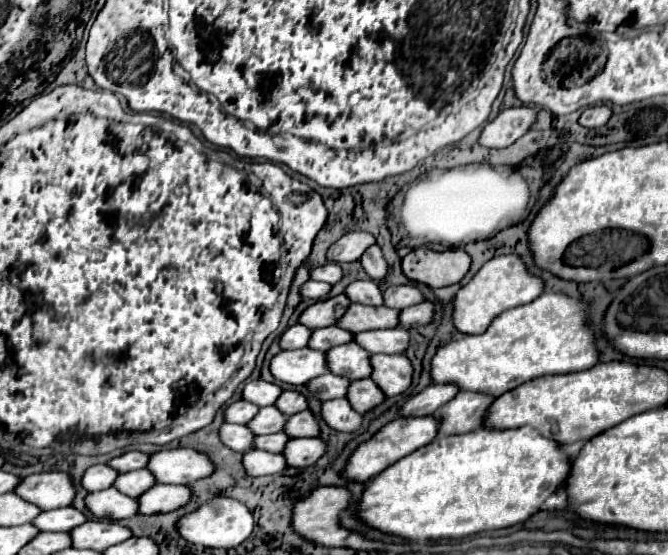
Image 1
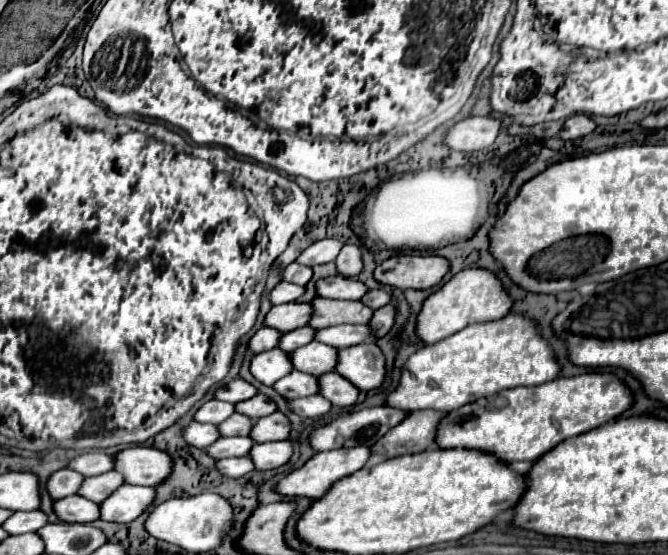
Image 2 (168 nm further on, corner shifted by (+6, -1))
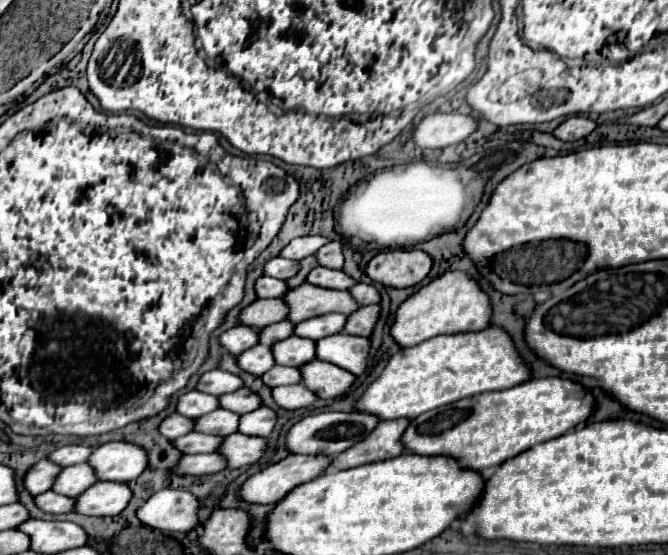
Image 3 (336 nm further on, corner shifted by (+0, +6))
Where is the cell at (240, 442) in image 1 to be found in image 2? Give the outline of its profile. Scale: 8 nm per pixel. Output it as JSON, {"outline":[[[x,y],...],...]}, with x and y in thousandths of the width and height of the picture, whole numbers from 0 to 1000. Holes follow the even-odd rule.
{"outline":[[[283,760],[283,768],[277,768],[274,775],[274,789],[280,800],[304,807],[319,800],[322,793],[328,793],[328,775],[319,764],[301,764],[301,760]]]}

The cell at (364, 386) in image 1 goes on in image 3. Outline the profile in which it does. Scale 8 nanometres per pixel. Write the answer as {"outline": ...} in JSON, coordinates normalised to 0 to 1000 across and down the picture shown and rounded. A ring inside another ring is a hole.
{"outline":[[[472,647],[472,654],[457,654],[451,668],[454,694],[481,719],[504,719],[516,712],[531,686],[531,679],[522,668],[513,668],[504,658],[478,647]]]}

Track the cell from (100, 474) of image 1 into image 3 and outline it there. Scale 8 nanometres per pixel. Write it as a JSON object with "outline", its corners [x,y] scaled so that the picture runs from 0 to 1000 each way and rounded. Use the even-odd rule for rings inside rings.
{"outline":[[[64,827],[58,831],[37,859],[37,877],[46,885],[46,892],[58,892],[58,888],[67,888],[67,885],[76,885],[79,881],[79,870],[82,870],[82,859],[94,849],[91,838],[73,831],[73,827]]]}

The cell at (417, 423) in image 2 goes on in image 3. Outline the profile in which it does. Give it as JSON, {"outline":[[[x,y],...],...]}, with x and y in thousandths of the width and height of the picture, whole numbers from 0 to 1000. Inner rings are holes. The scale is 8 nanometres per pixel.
{"outline":[[[585,755],[585,759],[570,759],[567,769],[543,795],[534,798],[531,805],[519,809],[513,820],[504,820],[499,834],[493,838],[496,849],[513,849],[525,845],[534,838],[558,834],[558,831],[573,831],[585,827],[594,820],[603,820],[603,780],[612,769],[615,755]]]}

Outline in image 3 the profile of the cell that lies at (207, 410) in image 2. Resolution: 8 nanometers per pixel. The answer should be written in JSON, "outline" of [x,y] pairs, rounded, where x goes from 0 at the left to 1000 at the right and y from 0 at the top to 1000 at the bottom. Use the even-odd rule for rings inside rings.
{"outline":[[[301,705],[277,708],[277,712],[271,712],[271,719],[265,726],[265,744],[286,751],[286,755],[304,751],[322,737],[328,737],[328,715],[313,712],[313,708],[301,708]]]}

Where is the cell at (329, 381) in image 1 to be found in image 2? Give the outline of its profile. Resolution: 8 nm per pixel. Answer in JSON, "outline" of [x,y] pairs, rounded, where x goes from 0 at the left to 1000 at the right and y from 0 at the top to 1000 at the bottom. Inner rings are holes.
{"outline":[[[439,667],[439,674],[430,674],[409,695],[424,717],[451,717],[451,714],[469,714],[478,710],[478,688],[475,681],[463,674],[451,674]]]}

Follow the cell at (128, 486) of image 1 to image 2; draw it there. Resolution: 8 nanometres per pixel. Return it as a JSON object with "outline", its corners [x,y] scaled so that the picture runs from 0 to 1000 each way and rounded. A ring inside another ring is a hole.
{"outline":[[[157,850],[157,854],[148,854],[148,858],[133,858],[133,861],[127,861],[127,868],[121,868],[115,890],[148,908],[148,905],[154,905],[169,883],[175,883],[181,872],[184,872],[181,854],[175,854],[175,850]]]}

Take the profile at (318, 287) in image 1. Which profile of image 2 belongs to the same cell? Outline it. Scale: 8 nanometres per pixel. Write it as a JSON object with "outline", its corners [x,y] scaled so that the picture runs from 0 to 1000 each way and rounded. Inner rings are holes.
{"outline":[[[418,508],[418,512],[406,523],[403,541],[406,541],[406,548],[430,548],[430,544],[442,544],[454,526],[457,526],[454,515],[433,512],[433,508]]]}

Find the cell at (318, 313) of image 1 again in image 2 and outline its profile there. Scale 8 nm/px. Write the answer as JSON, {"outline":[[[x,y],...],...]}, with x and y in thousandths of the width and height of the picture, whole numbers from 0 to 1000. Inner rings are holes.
{"outline":[[[433,544],[433,548],[421,548],[421,551],[409,551],[400,569],[397,569],[397,587],[412,591],[418,598],[433,598],[451,587],[460,587],[466,573],[466,551],[463,548],[445,548],[445,544]]]}

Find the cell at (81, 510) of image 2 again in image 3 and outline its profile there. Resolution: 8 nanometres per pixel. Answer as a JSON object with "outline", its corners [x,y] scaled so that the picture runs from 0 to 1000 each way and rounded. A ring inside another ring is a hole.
{"outline":[[[70,885],[61,892],[52,892],[52,906],[67,924],[109,924],[112,921],[112,899],[100,892],[88,892],[82,885]]]}

